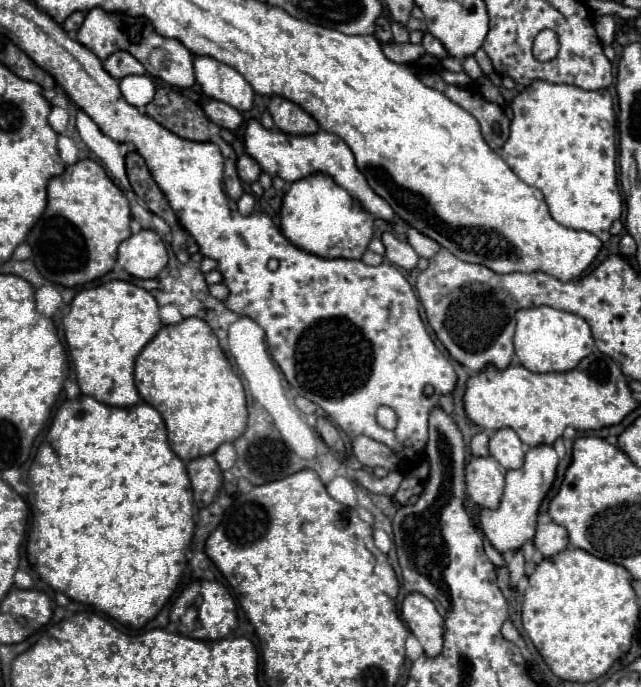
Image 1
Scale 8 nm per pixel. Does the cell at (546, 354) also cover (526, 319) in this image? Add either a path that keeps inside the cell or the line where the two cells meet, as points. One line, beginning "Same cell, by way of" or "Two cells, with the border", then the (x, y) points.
Same cell, by way of (534, 318), (531, 313)

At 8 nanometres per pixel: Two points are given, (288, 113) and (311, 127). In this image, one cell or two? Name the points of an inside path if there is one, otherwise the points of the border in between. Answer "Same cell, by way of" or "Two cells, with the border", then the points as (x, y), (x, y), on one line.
Same cell, by way of (292, 128)

